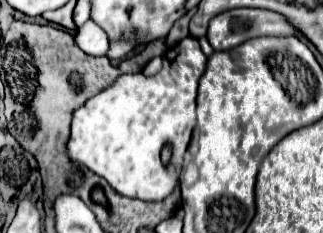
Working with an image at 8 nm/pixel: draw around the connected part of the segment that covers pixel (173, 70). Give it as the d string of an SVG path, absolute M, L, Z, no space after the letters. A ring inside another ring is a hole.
M188 36L164 54L164 68L156 76L144 76L144 74L118 76L112 86L98 92L82 108L74 112L72 136L68 142L70 160L88 166L122 196L148 200L148 202L160 202L166 196L170 196L180 186L184 154L190 144L192 128L196 124L198 80L206 70L206 62L208 58L204 56L198 40ZM166 144L172 146L172 158L168 166L160 158L160 152Z

